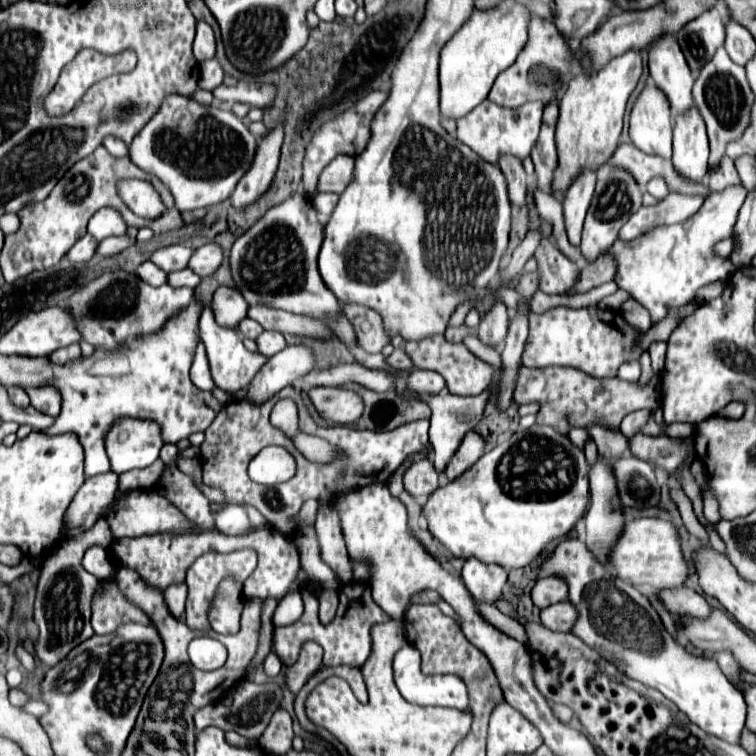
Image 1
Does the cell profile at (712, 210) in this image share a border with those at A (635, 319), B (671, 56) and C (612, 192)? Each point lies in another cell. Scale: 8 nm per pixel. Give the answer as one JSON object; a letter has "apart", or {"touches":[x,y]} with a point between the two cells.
{"A":{"touches":[643,308]},"B":"apart","C":{"touches":[611,246]}}

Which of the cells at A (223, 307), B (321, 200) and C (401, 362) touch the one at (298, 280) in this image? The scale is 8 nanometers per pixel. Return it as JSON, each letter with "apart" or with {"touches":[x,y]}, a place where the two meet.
{"A":{"touches":[241,293]},"B":{"touches":[316,213]},"C":{"touches":[391,365]}}

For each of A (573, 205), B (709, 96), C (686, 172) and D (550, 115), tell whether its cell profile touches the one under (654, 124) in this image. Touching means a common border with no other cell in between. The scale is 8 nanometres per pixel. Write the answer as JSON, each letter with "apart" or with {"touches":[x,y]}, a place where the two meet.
{"A":"apart","B":"apart","C":{"touches":[671,137]},"D":"apart"}

